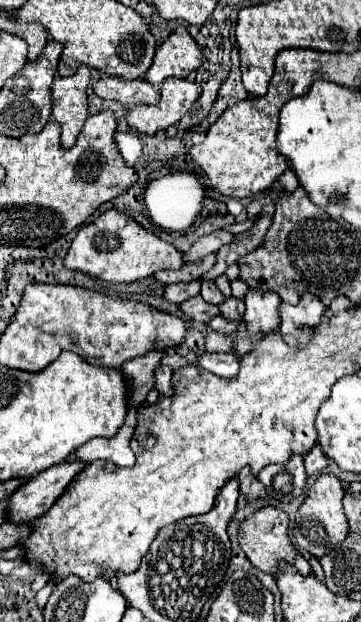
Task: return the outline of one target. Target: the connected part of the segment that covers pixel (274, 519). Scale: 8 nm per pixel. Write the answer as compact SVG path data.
M264 507L260 511L256 511L252 517L248 517L242 525L240 525L240 547L246 553L246 557L250 559L250 563L270 575L278 573L278 563L280 561L288 561L292 565L296 565L296 569L302 575L310 575L312 567L308 565L308 561L294 549L290 537L288 537L288 515L282 509L276 507Z

